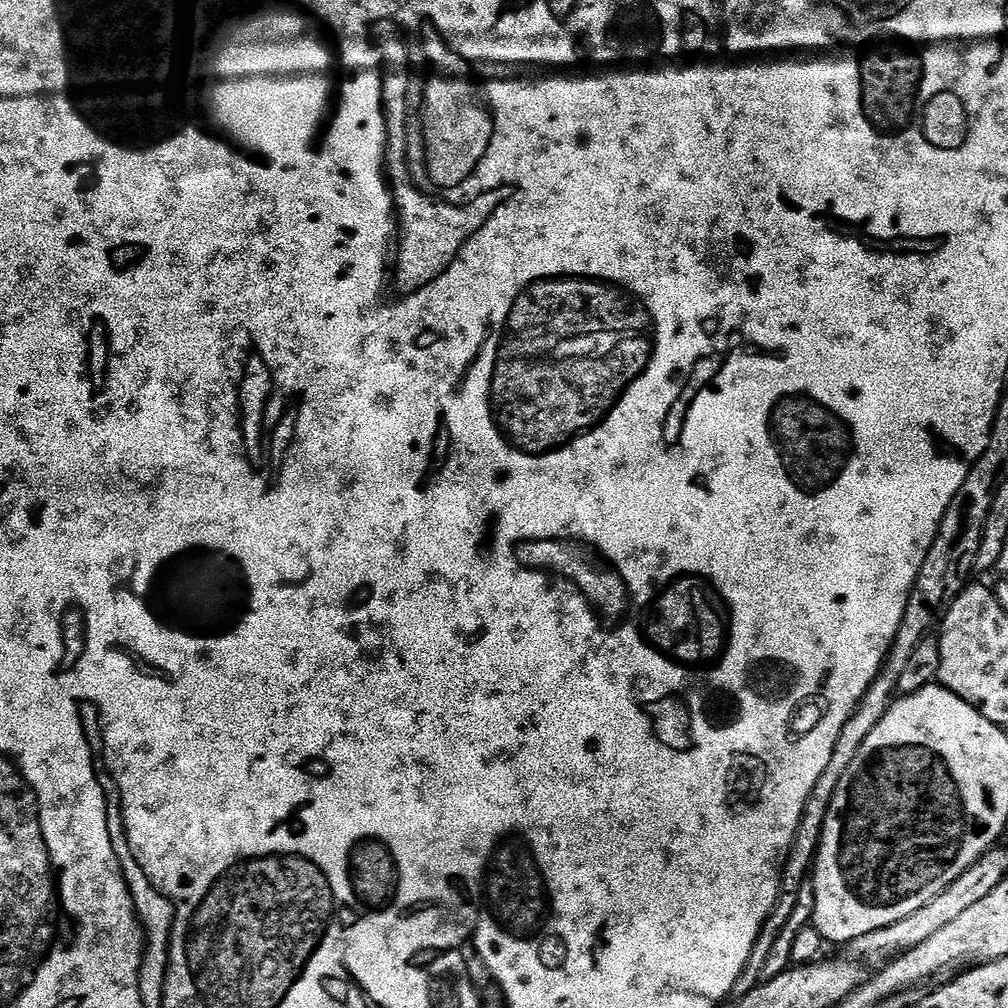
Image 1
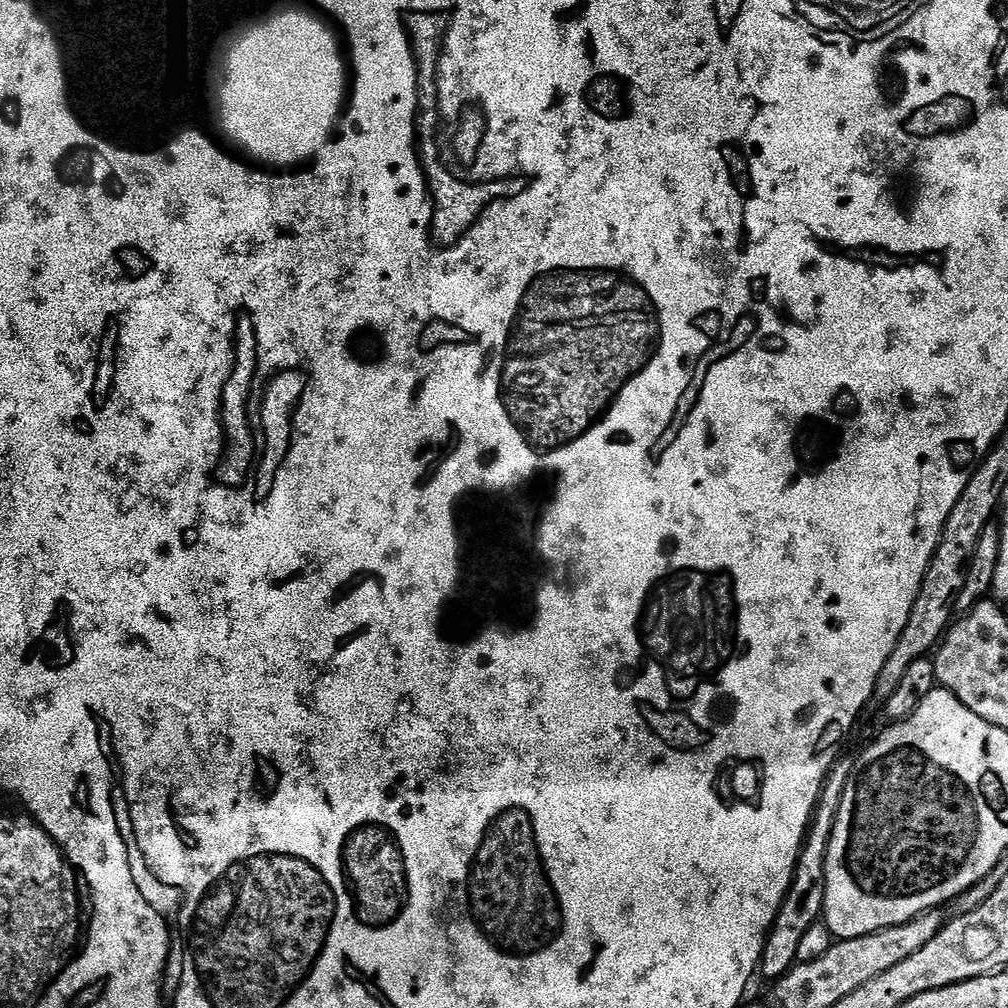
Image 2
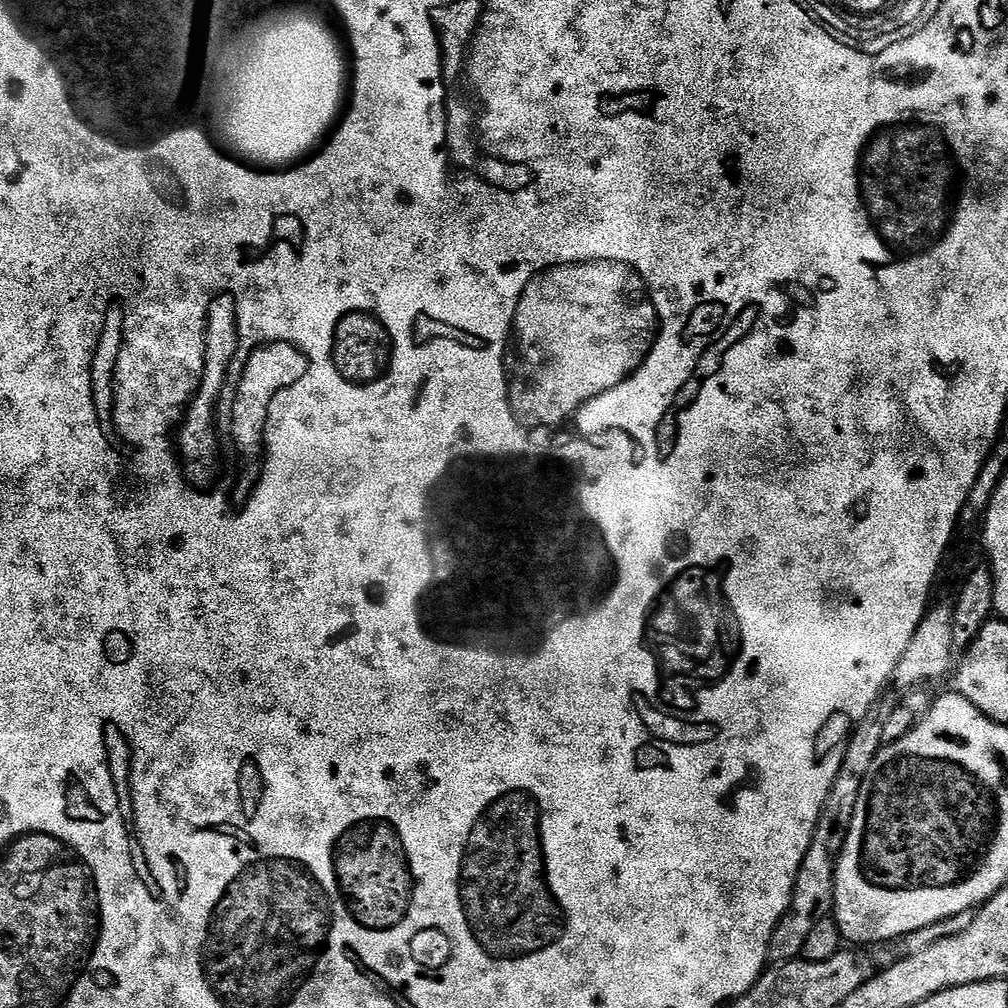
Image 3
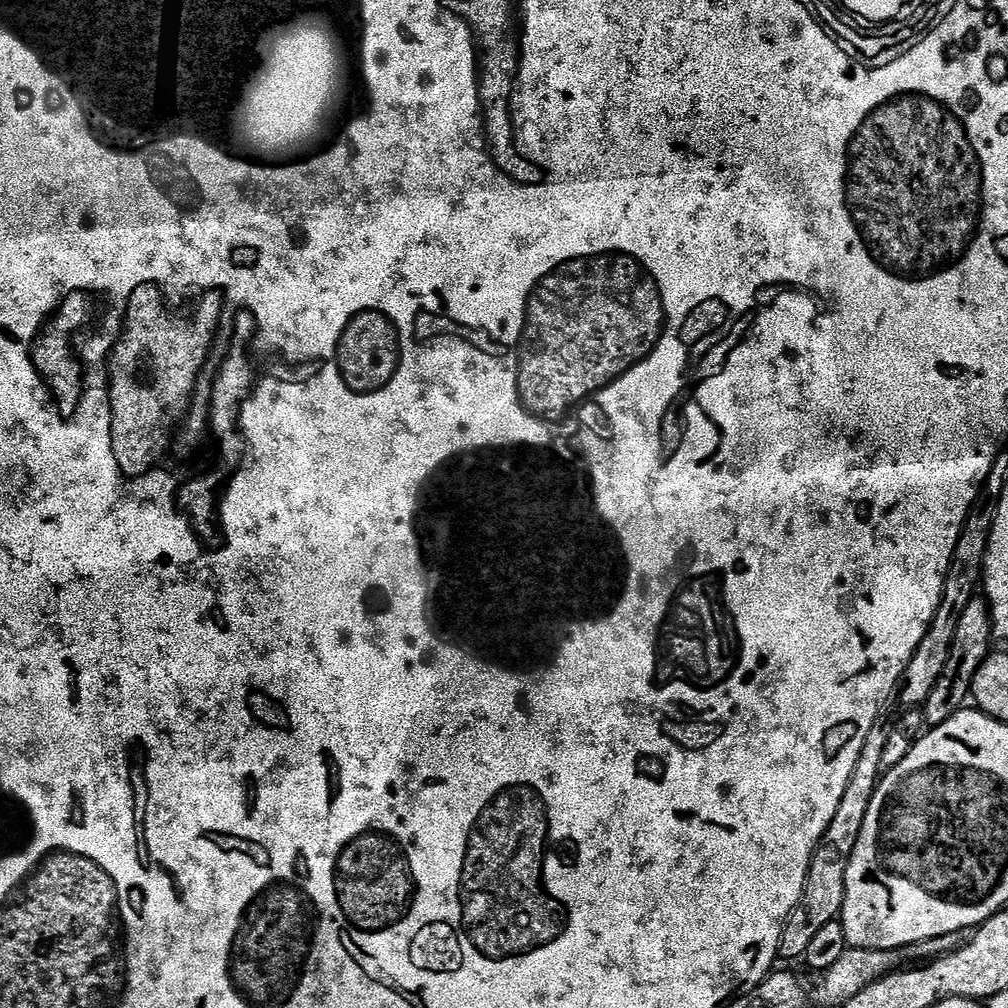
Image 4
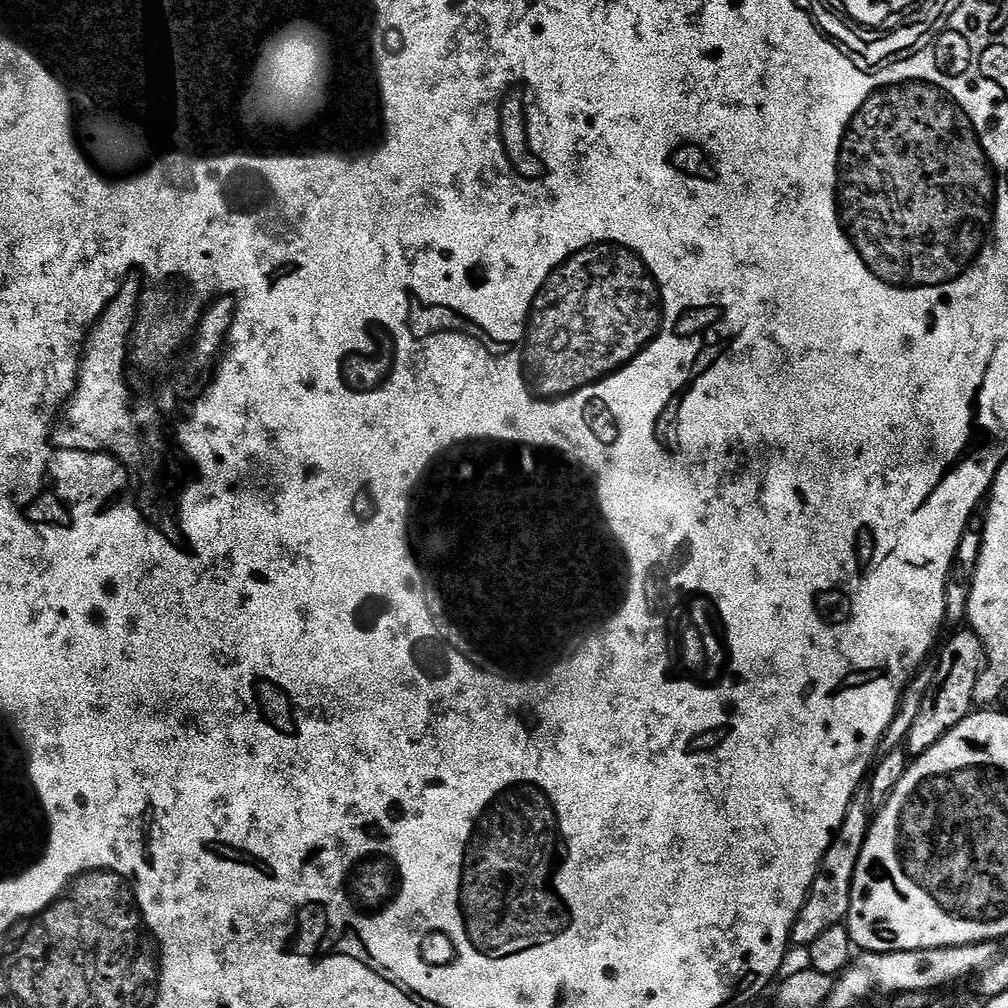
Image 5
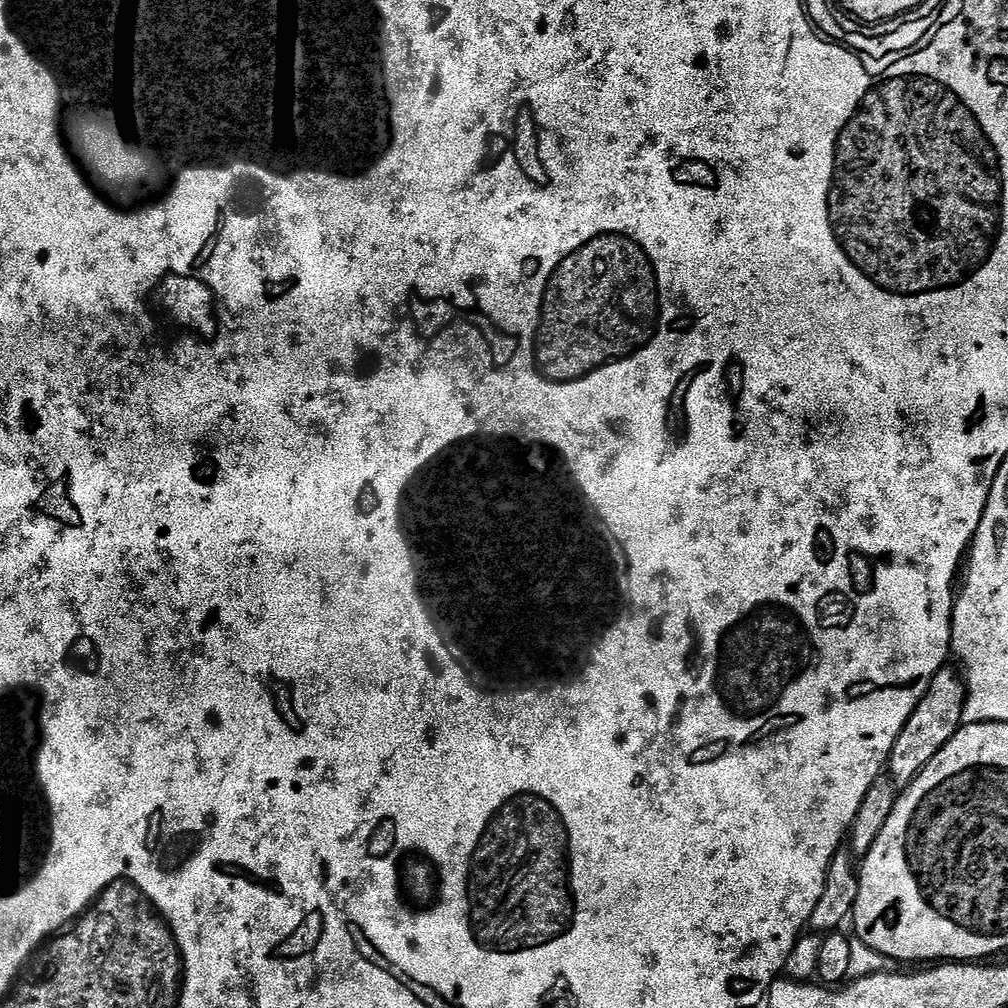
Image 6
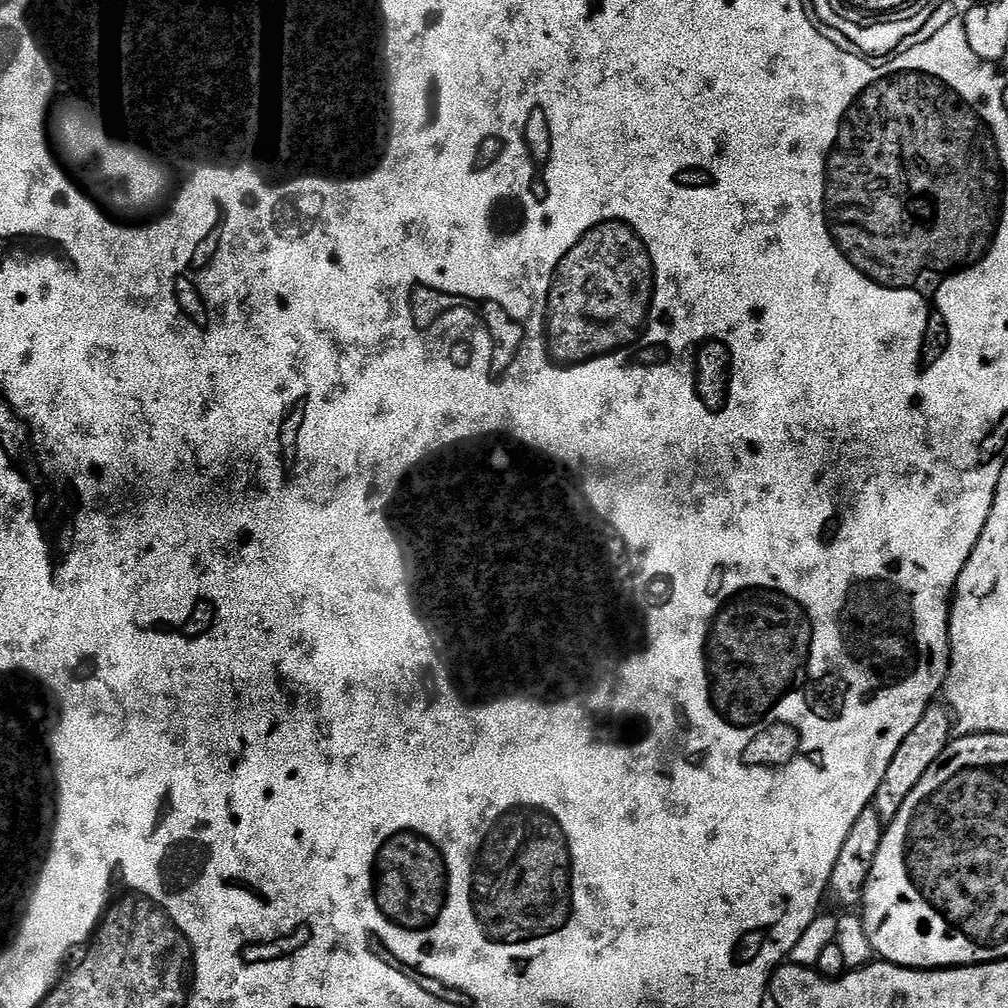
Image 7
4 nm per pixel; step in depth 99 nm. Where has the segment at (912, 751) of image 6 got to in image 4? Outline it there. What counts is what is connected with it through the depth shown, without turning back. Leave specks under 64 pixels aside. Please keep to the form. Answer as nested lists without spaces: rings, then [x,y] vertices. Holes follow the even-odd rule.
[[[983,595],[975,596],[968,605],[962,618],[958,618],[958,627],[954,630],[954,642],[950,642],[950,658],[946,658],[946,667],[938,682],[934,682],[934,690],[930,690],[930,698],[926,698],[923,706],[925,725],[935,726],[946,722],[956,712],[965,707],[964,699],[972,695],[972,683],[979,668],[993,651],[994,633],[992,631],[992,607]]]

